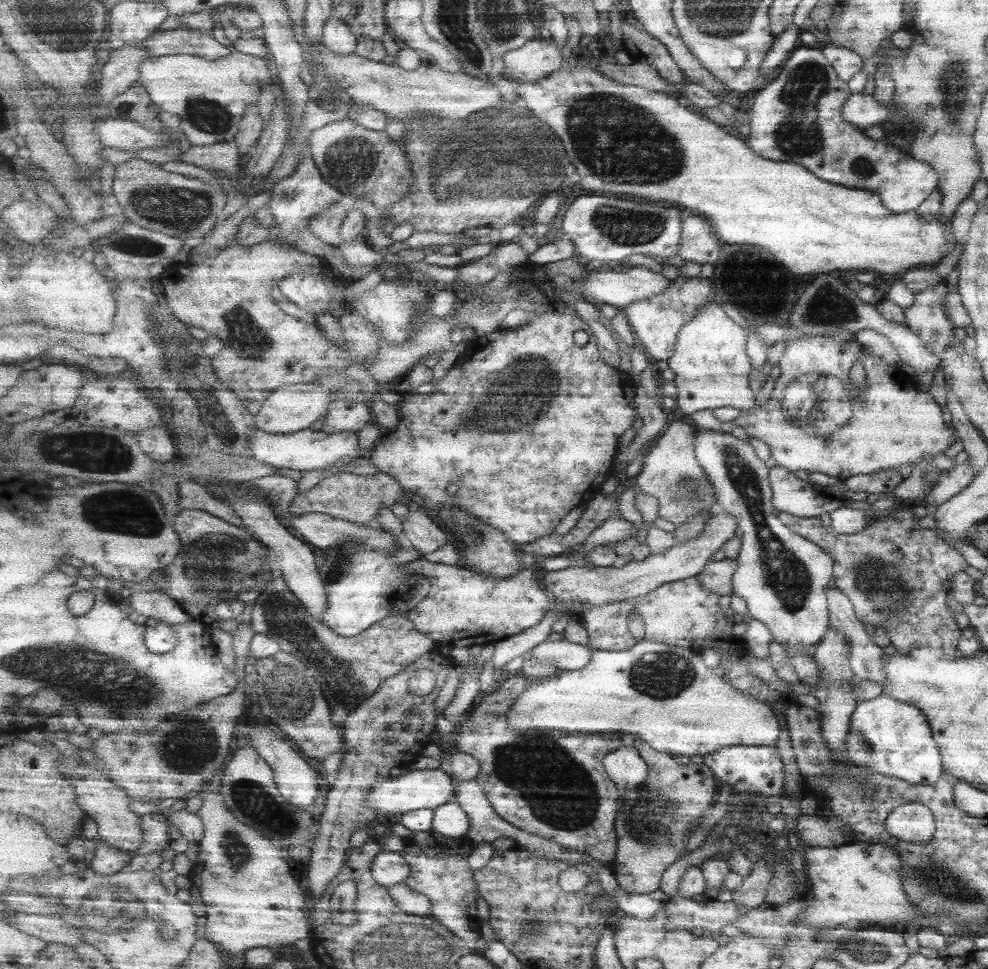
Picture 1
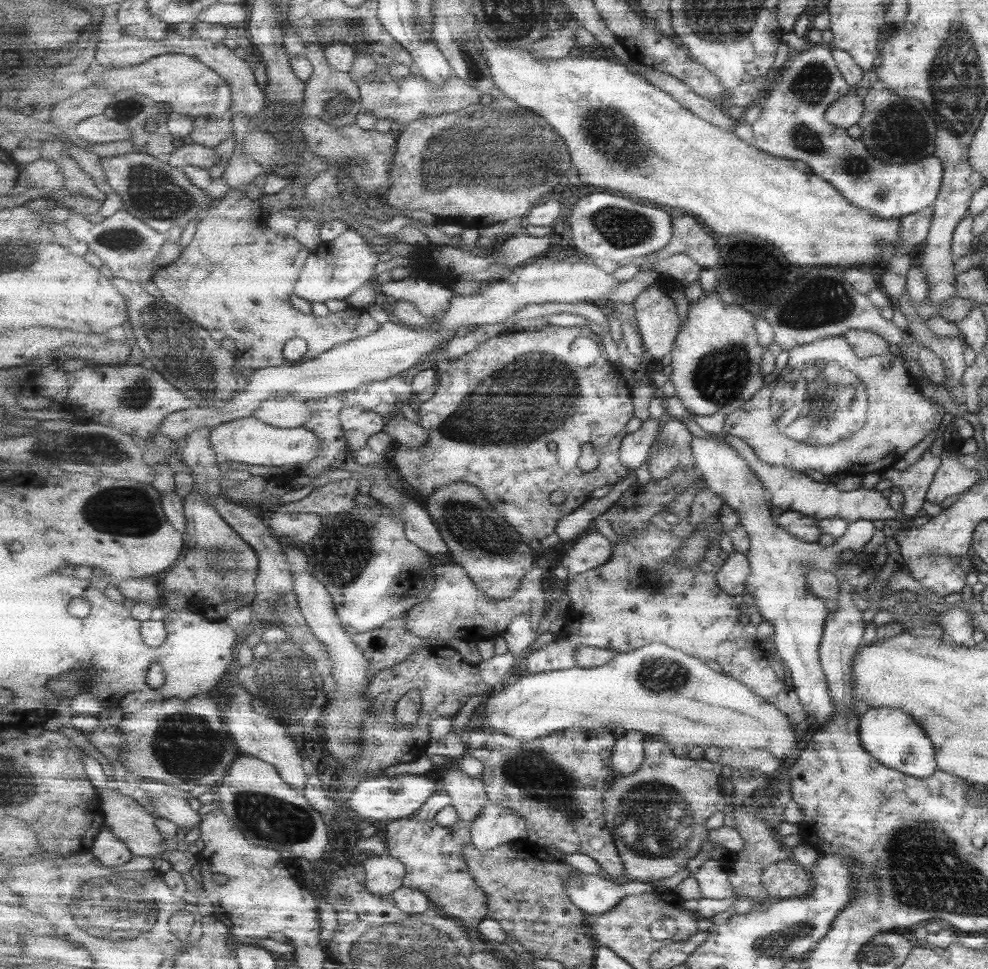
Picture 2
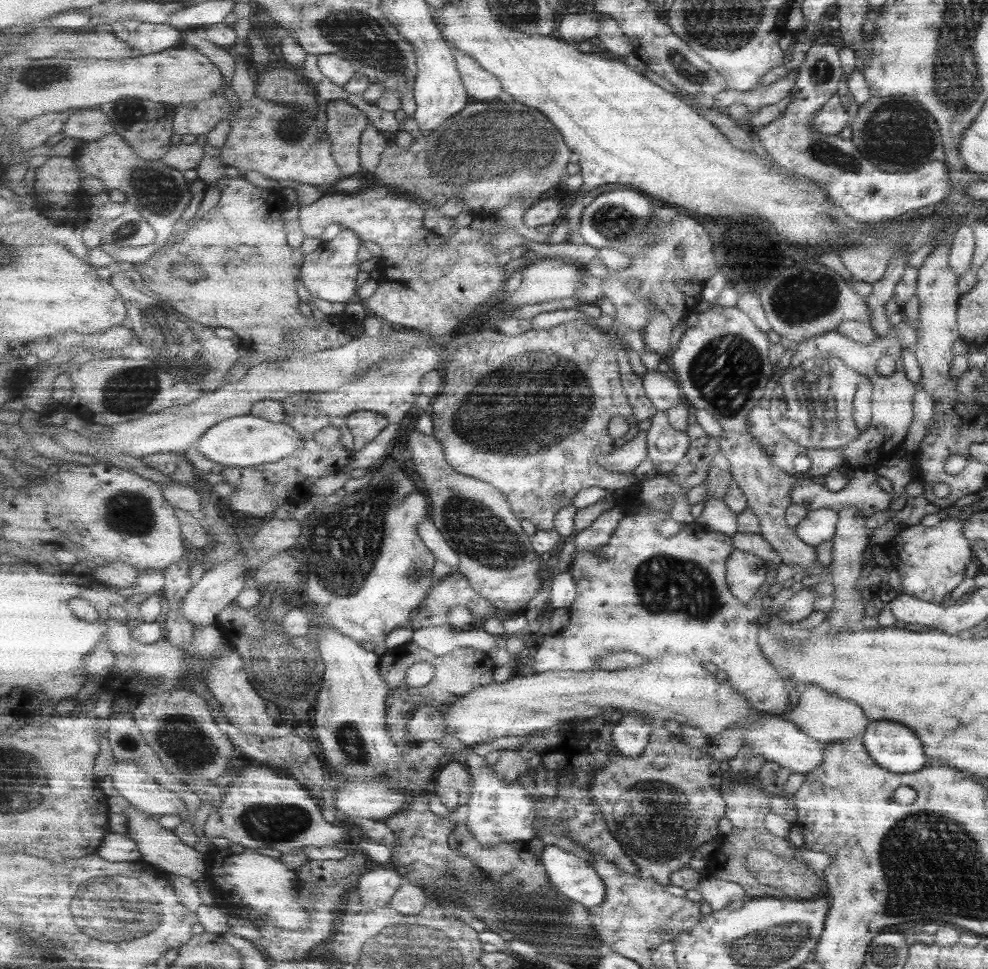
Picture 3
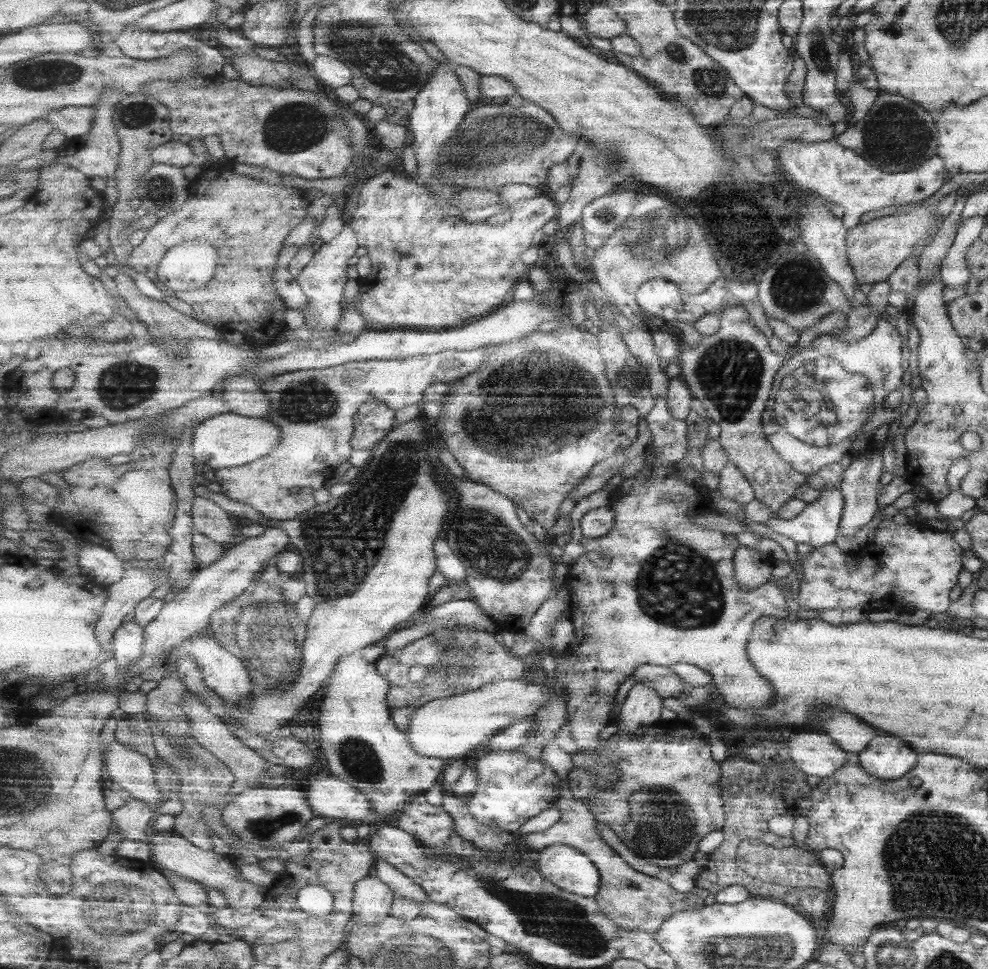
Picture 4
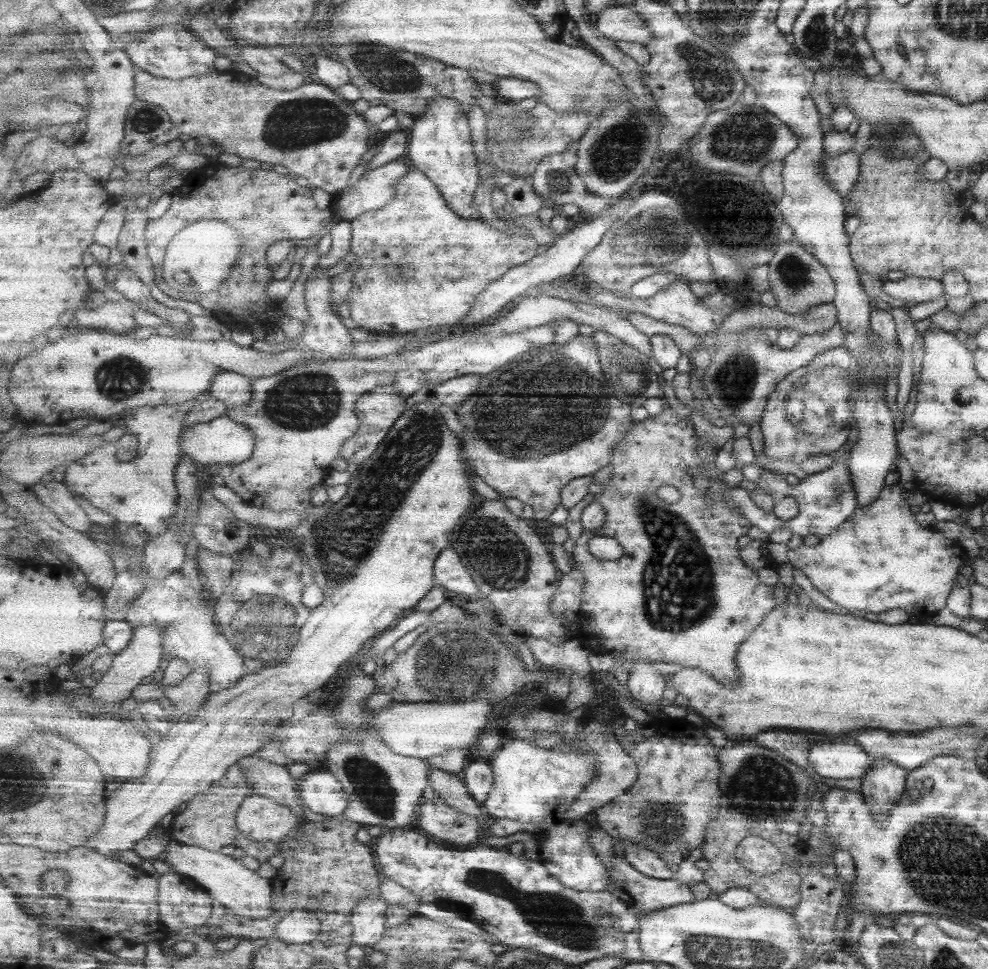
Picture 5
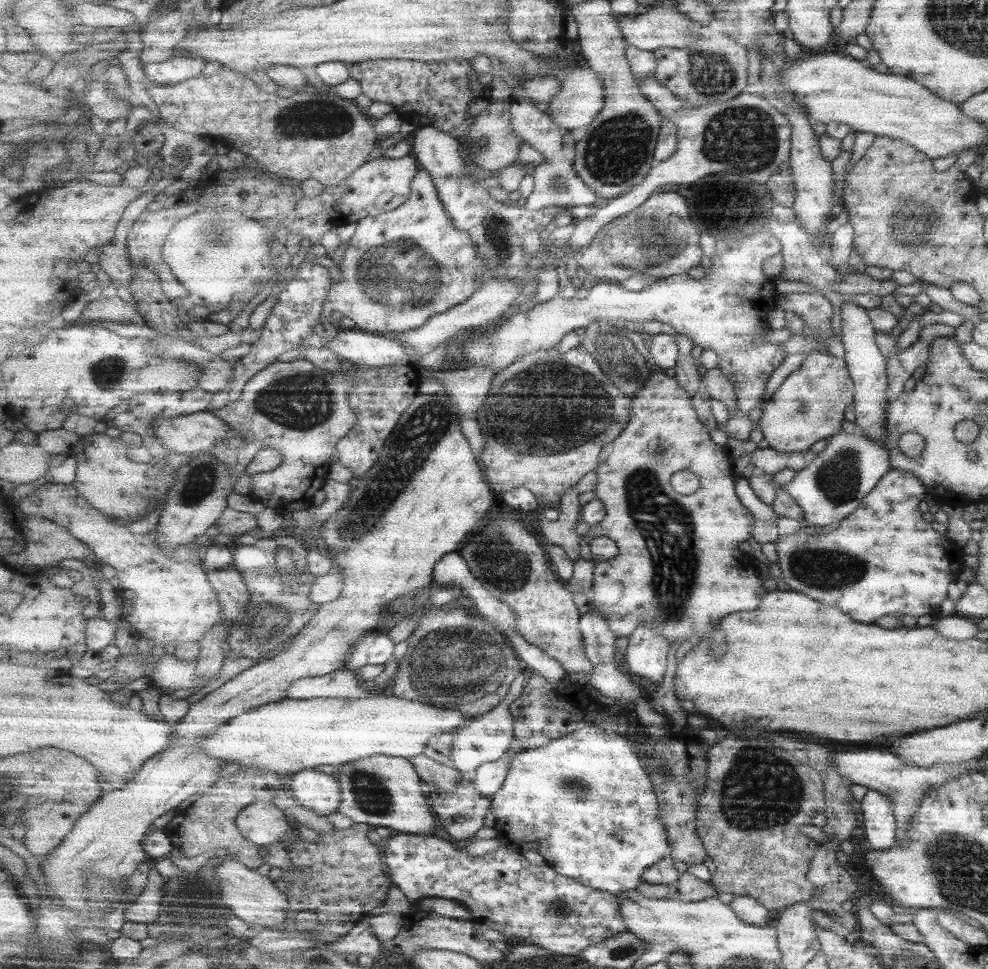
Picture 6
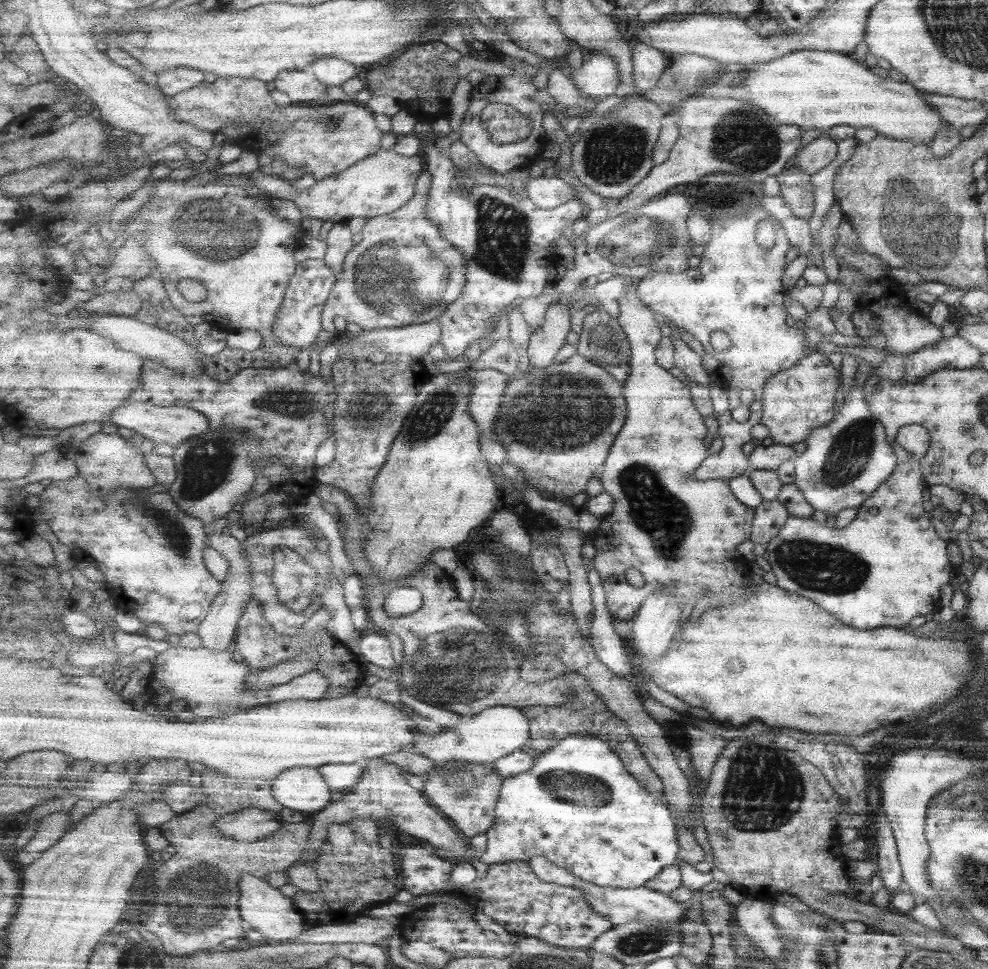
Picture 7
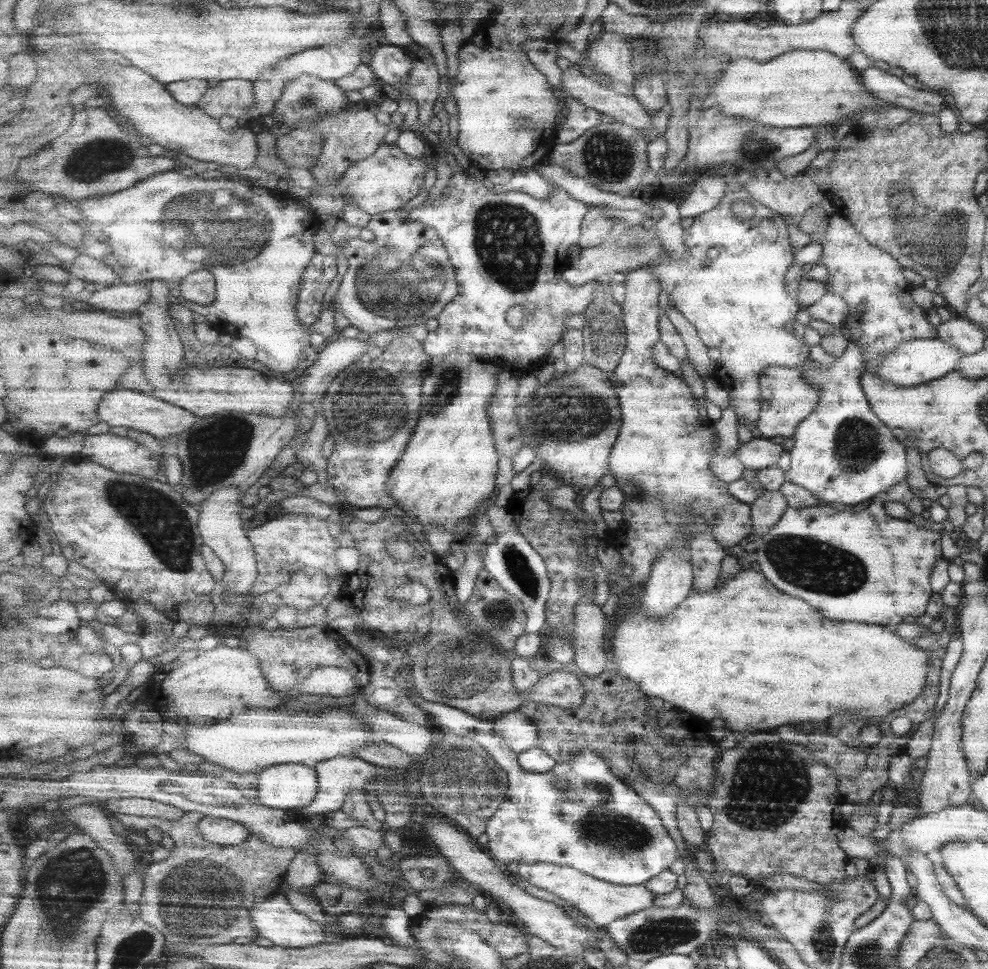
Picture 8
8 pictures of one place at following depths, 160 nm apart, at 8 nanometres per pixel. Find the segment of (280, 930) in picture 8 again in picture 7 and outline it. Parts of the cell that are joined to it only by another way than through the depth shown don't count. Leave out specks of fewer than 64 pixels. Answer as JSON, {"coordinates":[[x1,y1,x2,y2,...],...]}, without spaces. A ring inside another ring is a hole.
{"coordinates":[[252,874,241,875,241,917,245,923,249,923,251,929,260,933,266,940,272,943,285,943,303,936,312,925,307,923,307,918,303,916,299,906,281,890,273,888,268,881]]}

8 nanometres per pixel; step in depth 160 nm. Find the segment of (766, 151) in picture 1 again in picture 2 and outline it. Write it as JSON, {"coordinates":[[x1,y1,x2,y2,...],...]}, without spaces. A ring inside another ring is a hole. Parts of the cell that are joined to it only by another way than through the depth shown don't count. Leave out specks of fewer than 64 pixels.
{"coordinates":[[815,44,801,51,790,63,784,65,781,82,767,90,767,98,762,101,762,112,751,125,753,141,751,144,773,156,788,157,789,160,807,163,819,176,830,181,859,208,871,210,883,219,900,219,929,207,938,196,942,182,942,161,933,155,907,164,891,164,880,161,872,155,866,142,849,136,847,129,831,124,826,117,828,108,843,96,849,95,850,85,835,62,833,48,826,44]]}

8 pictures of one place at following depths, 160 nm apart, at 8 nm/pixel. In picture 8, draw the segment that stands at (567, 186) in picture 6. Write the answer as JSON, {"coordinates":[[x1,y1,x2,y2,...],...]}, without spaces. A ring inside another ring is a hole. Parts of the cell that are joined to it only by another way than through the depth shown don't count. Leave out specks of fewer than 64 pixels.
{"coordinates":[[522,171,515,172,508,183,504,185,493,185,491,189,496,194,517,191,545,200,546,198,550,198,554,186,537,172]]}

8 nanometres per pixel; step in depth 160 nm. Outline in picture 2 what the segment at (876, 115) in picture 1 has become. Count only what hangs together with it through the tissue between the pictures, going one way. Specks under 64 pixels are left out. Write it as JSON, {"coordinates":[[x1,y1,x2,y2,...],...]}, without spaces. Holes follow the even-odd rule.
{"coordinates":[[859,91,856,95,846,95,834,102,827,111,827,120,840,129,851,128,859,124,864,115,863,93]]}

